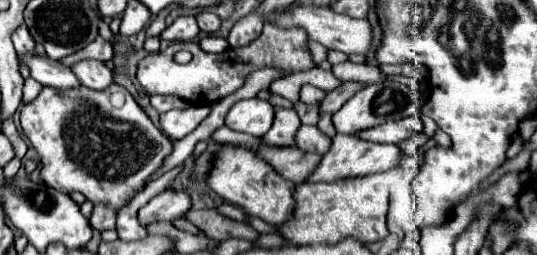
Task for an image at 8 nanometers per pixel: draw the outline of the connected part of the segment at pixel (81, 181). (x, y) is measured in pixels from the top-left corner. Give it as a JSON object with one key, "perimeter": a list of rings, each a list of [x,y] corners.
{"perimeter":[[[120,84],[102,92],[44,88],[34,102],[22,106],[20,124],[40,156],[44,184],[62,192],[82,192],[94,204],[90,224],[96,230],[116,228],[118,210],[144,190],[146,180],[174,150],[174,140],[154,126]]]}

